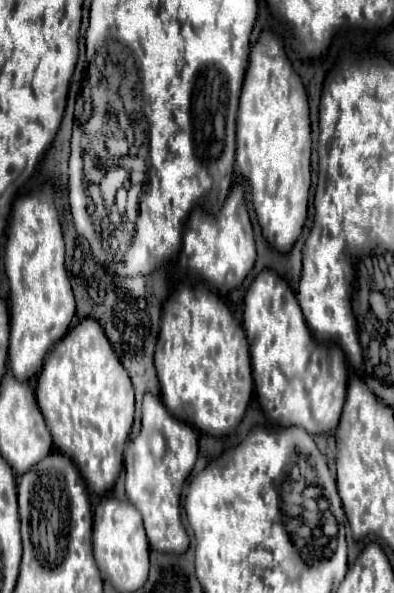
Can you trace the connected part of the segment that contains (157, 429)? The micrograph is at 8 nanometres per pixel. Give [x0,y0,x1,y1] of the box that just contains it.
[124,393,198,553]

